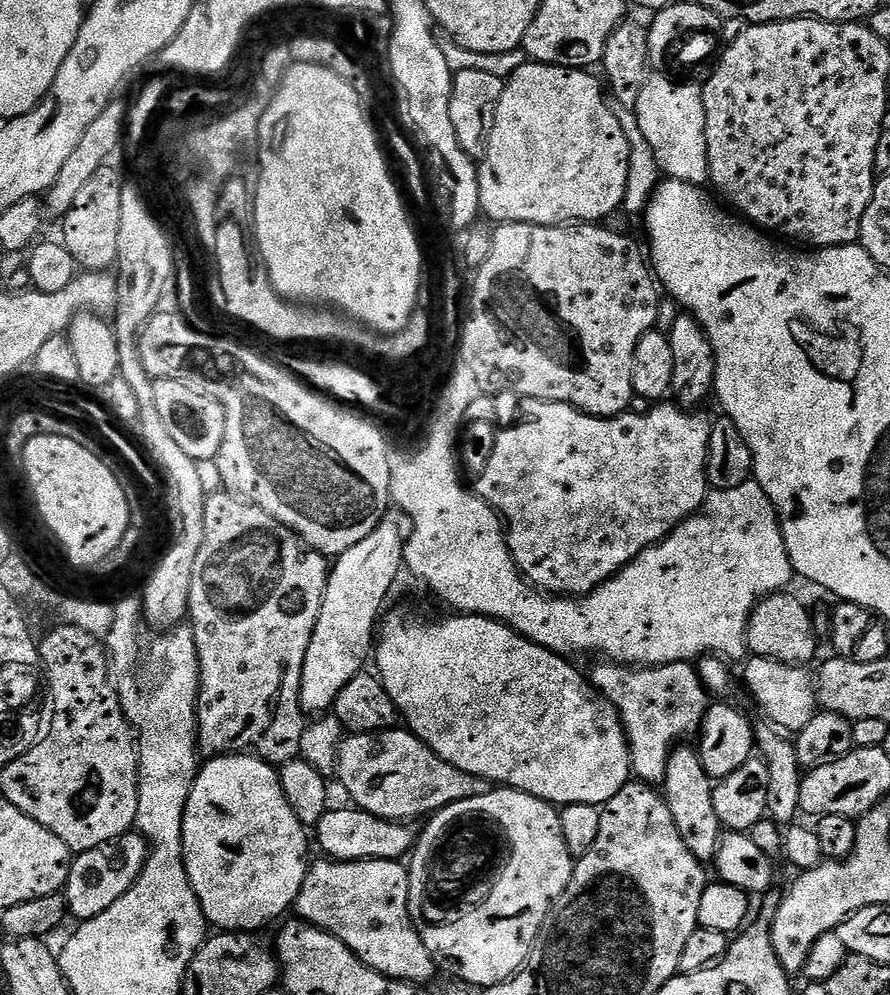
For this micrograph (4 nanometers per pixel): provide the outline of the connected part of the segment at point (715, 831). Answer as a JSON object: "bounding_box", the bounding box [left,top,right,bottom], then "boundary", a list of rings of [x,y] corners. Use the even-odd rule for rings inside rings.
{"bounding_box":[662,742,722,862],"boundary":[[[688,742],[681,743],[673,752],[664,775],[662,795],[670,806],[670,812],[674,814],[674,824],[678,826],[682,840],[694,858],[701,862],[712,862],[716,859],[716,849],[722,835],[720,819],[714,811],[714,781],[702,766],[699,751],[690,745]]]}

